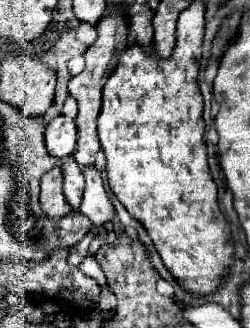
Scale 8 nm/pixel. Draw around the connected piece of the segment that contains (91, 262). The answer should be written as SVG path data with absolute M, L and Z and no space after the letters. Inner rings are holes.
M85 255L85 259L81 261L79 269L81 269L85 275L89 275L89 277L97 279L99 283L101 283L101 279L105 279L105 273L103 273L103 269L101 269L101 265L97 263L97 259L95 259L93 255Z

